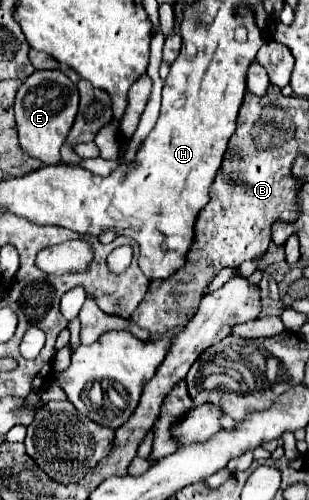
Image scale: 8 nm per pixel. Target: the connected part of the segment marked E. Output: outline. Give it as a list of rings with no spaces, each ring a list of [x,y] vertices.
[[[36,70],[24,80],[16,94],[16,124],[20,146],[42,160],[46,166],[60,164],[60,146],[66,140],[78,110],[78,88],[70,78],[60,70]]]

